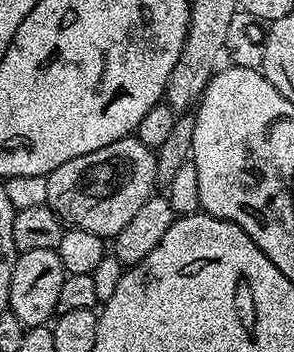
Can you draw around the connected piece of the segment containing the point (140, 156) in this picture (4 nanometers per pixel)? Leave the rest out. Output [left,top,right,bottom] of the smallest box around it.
[46,135,157,238]

